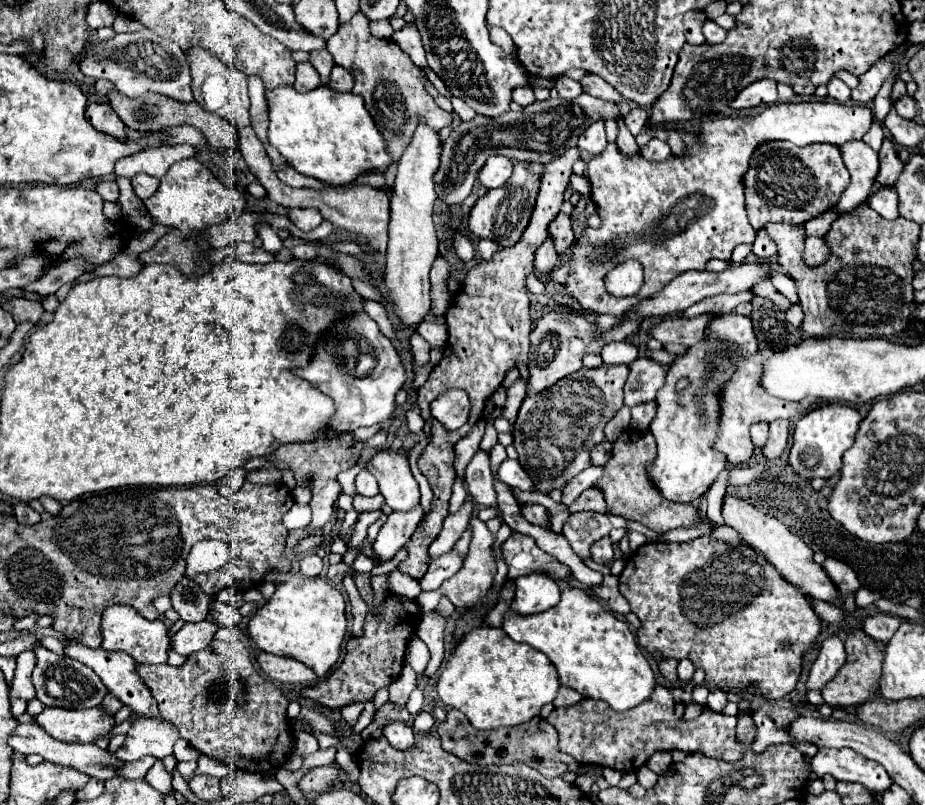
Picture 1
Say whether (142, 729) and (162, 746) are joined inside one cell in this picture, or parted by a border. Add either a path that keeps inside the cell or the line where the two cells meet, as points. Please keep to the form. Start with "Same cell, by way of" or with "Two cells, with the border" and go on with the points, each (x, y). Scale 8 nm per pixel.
Same cell, by way of (164, 742)

